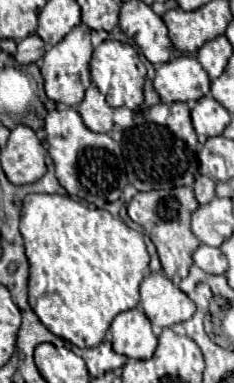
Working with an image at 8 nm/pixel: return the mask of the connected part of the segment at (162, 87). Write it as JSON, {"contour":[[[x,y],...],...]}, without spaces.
{"contour":[[[181,55],[157,69],[153,87],[163,103],[173,101],[197,101],[209,95],[209,75],[197,63],[197,59]]]}

